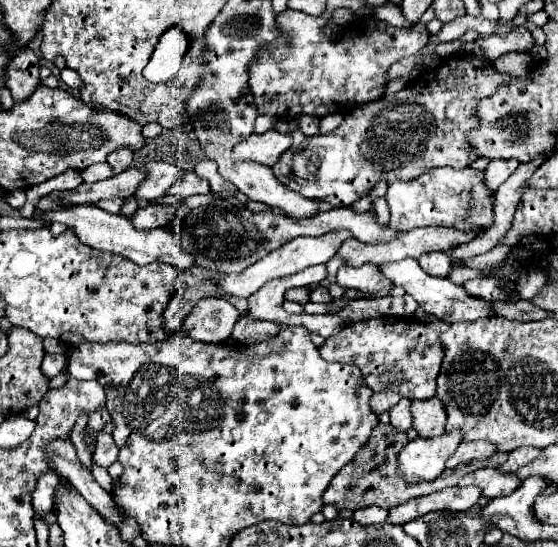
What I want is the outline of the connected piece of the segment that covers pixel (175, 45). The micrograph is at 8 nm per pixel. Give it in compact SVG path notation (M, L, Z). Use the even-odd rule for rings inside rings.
M171 27L165 31L145 67L145 77L155 83L173 79L181 69L181 59L189 51L189 45L191 39L183 29Z

